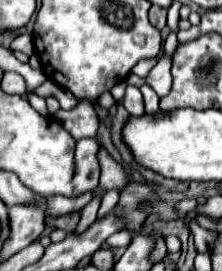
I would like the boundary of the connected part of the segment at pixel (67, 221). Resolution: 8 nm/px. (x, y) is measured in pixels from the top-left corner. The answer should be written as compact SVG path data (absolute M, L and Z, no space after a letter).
M71 213L71 215L65 215L65 217L59 217L59 219L45 219L47 225L55 225L59 229L65 229L65 231L73 231L75 225L79 221L79 213Z

